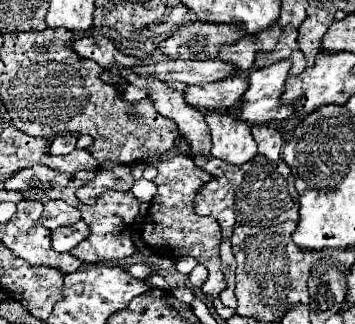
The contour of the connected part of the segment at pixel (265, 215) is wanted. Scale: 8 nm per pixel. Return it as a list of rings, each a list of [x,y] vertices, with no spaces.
[[[257,154],[255,160],[247,162],[247,166],[231,166],[229,162],[223,162],[219,158],[195,158],[195,164],[203,170],[207,170],[213,180],[203,186],[203,190],[197,192],[195,196],[195,212],[201,216],[213,216],[223,232],[219,256],[221,256],[221,270],[227,280],[227,290],[219,296],[223,306],[233,308],[237,306],[233,288],[235,288],[235,270],[229,264],[229,238],[237,226],[257,226],[257,228],[271,228],[279,226],[281,222],[293,220],[297,222],[299,218],[299,192],[295,190],[295,180],[289,170],[289,166],[279,160],[271,162]]]

